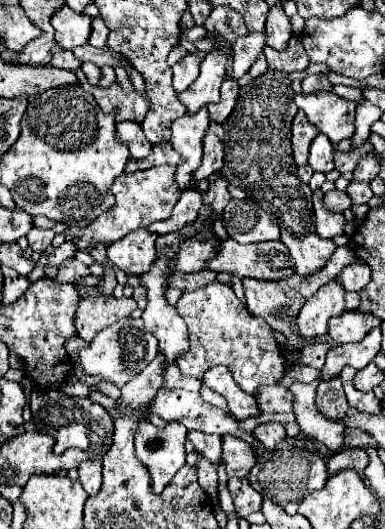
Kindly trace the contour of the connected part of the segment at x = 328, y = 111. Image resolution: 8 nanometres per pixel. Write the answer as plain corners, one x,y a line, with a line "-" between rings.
317,91
309,95
295,95
295,103
301,111
305,111
307,119
331,139
333,145
353,137
357,107
355,101
343,99
333,91

